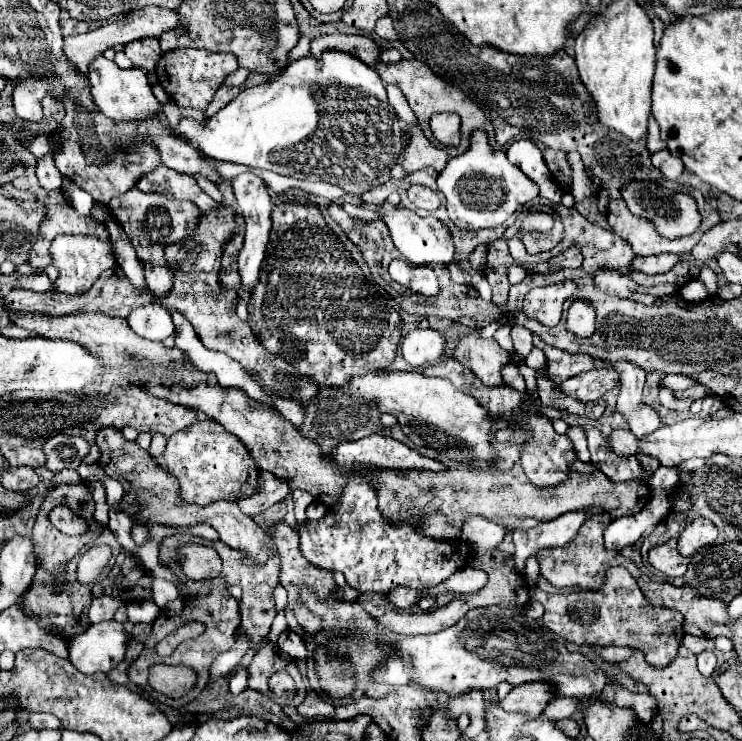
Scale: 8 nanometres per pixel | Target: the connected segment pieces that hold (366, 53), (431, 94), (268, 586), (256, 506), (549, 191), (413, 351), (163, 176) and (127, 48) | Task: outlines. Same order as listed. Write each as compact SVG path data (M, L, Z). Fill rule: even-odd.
M320 35L314 37L310 43L310 55L320 59L322 51L328 49L340 49L342 53L354 53L360 61L364 61L368 67L374 67L380 61L380 45L376 45L372 39L362 35Z
M402 59L402 61L396 63L396 65L384 65L384 63L380 61L378 73L380 73L380 77L382 77L384 83L394 83L394 85L398 85L398 87L402 89L402 93L404 93L404 97L408 99L412 111L416 113L416 119L420 121L420 127L422 127L424 135L426 135L434 145L441 146L448 151L450 157L456 157L456 155L460 155L462 151L468 149L468 139L470 139L470 135L474 133L474 129L484 129L484 131L488 133L488 137L490 137L490 143L494 143L492 123L486 119L486 115L480 111L480 107L478 107L474 101L470 101L470 99L462 99L464 93L460 93L456 87L450 87L450 85L444 83L440 77L436 77L436 75L430 71L430 67L424 65L422 61L418 61L418 59L410 59L410 61ZM438 111L454 111L454 113L458 113L458 115L462 117L462 143L460 143L458 149L456 149L456 147L442 145L434 135L430 133L430 125L428 125L430 115L432 115L432 113L438 113Z
M198 539L198 541L202 541L204 545L212 545L218 551L218 555L220 555L220 559L224 563L224 573L228 573L228 583L242 585L244 595L240 599L240 611L242 611L242 629L244 629L244 633L252 635L254 639L266 635L268 629L270 629L270 625L272 625L272 621L274 621L274 617L276 617L276 609L274 609L274 589L280 585L280 571L276 571L274 565L280 567L280 557L272 555L268 559L268 563L264 563L264 569L262 567L260 569L252 569L252 565L246 565L246 559L242 557L242 553L240 551L236 553L236 549L224 545L224 541L220 541L220 539L218 541Z
M264 471L260 475L260 489L254 497L248 499L240 499L238 505L246 515L258 515L260 511L272 507L274 503L280 503L288 497L290 493L290 485L288 481L280 481L280 477L272 477L272 473Z
M518 139L508 147L508 159L520 167L532 181L536 181L540 189L540 197L548 199L550 203L558 203L562 197L562 189L552 181L552 175L546 167L546 161L542 157L542 151L536 147L536 143L528 139Z
M416 329L402 341L402 357L412 367L434 365L446 351L446 337L434 329Z
M160 165L160 169L154 169L152 173L146 173L140 183L136 183L136 187L140 191L158 191L172 199L192 199L202 211L216 207L216 201L196 185L194 177L176 173L164 165Z
M140 39L140 41L132 41L132 45L124 45L122 49L128 59L136 65L142 67L146 71L154 71L158 59L160 59L160 47L154 49L154 39Z

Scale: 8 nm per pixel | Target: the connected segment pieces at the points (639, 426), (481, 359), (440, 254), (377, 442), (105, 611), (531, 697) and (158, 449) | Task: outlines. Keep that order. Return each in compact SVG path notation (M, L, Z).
M618 361L614 363L614 367L618 367L620 373L620 395L616 411L626 417L630 431L636 435L636 439L654 433L662 425L662 421L658 413L642 401L646 373L638 365L626 361Z
M466 333L452 351L452 359L472 369L486 385L500 385L500 369L508 363L508 353L498 345L498 341L484 339L480 333Z
M382 205L380 207L380 217L382 221L390 227L390 235L392 241L396 245L396 249L400 251L400 255L410 261L410 263L440 263L440 261L454 261L454 243L450 237L448 227L438 221L432 215L422 215L422 213L414 213L408 209L398 209L394 205Z
M370 435L358 441L348 441L330 451L330 457L338 465L352 467L382 467L382 469L446 469L440 461L424 457L414 449L402 445L392 437Z
M100 595L100 597L94 597L92 605L90 605L90 613L88 613L88 619L90 623L100 623L100 621L110 621L114 619L114 613L124 607L126 603L122 599L116 599L112 595Z
M530 681L528 685L516 685L504 699L502 707L508 711L522 711L530 717L538 717L544 707L556 697L548 681Z
M156 433L151 440L149 454L153 458L159 457L165 450L167 439L164 435Z

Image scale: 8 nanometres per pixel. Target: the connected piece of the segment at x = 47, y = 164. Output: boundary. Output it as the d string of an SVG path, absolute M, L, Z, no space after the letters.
M44 155L38 159L38 165L36 165L36 177L40 181L40 185L44 189L56 189L62 185L62 173L58 171L56 163L54 163L54 157L52 155Z

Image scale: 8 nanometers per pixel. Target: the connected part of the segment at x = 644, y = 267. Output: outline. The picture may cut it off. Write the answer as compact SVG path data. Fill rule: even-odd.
M660 253L660 255L650 255L650 257L634 257L632 259L632 269L648 273L648 275L658 275L666 273L676 265L680 255L670 255L670 253Z

